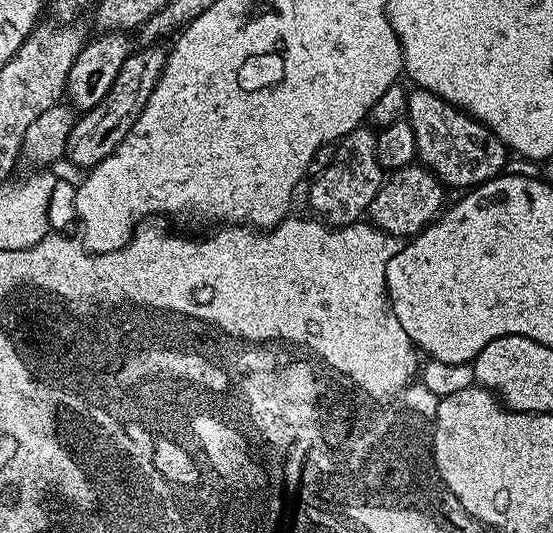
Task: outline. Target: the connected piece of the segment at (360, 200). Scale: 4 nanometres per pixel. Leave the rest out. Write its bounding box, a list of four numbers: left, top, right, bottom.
[310,125,385,228]

